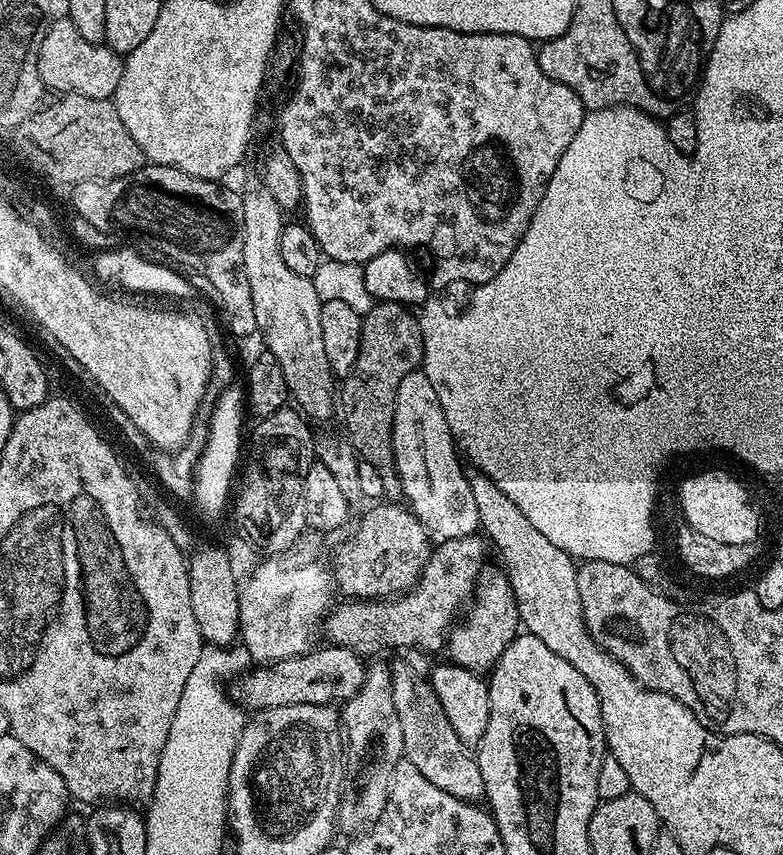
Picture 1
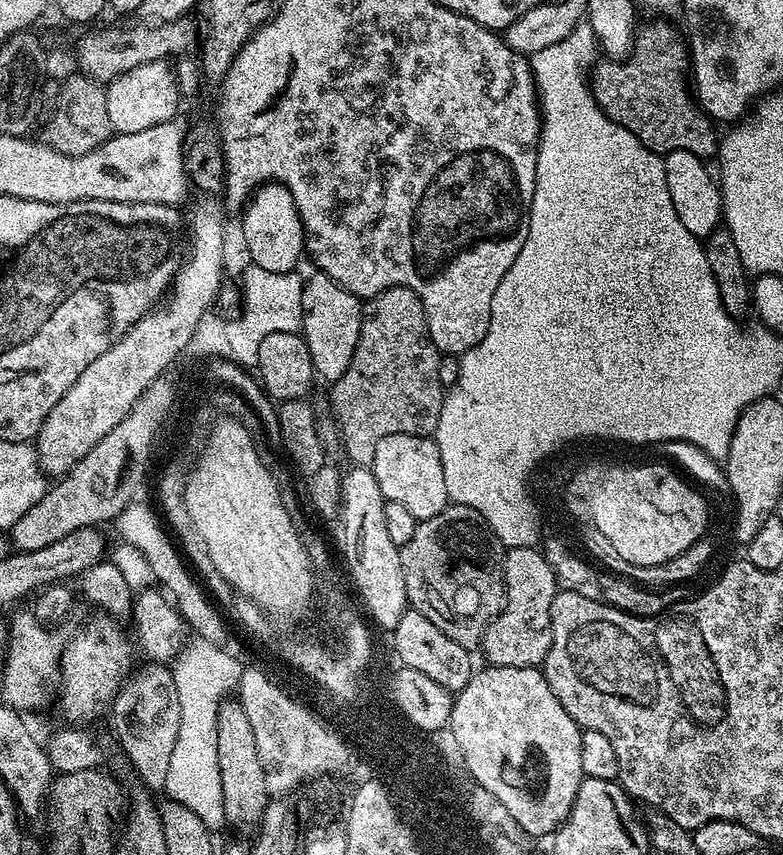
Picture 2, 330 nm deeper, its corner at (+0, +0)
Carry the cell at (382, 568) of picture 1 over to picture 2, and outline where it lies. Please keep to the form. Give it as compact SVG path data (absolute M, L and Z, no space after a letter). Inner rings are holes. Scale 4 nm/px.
M449 503L434 518L419 521L410 542L401 546L403 581L406 582L408 603L415 611L422 613L446 638L454 638L458 646L469 650L480 647L486 626L504 608L504 544L490 530L486 518L470 506Z

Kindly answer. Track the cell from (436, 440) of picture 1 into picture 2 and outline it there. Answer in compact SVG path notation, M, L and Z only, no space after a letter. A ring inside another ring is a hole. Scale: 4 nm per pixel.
M390 434L378 442L370 469L378 480L384 499L398 502L414 514L417 522L434 518L450 501L446 494L446 477L442 475L442 458L432 436L414 434Z

